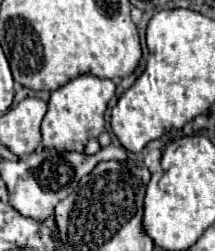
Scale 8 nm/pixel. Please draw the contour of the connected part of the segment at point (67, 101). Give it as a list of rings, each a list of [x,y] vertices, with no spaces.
[[[80,75],[70,83],[62,85],[50,95],[48,113],[42,121],[42,145],[44,149],[58,149],[58,151],[84,151],[84,145],[90,139],[98,139],[104,131],[104,113],[108,101],[114,97],[116,85],[110,79],[100,79],[94,75]]]

